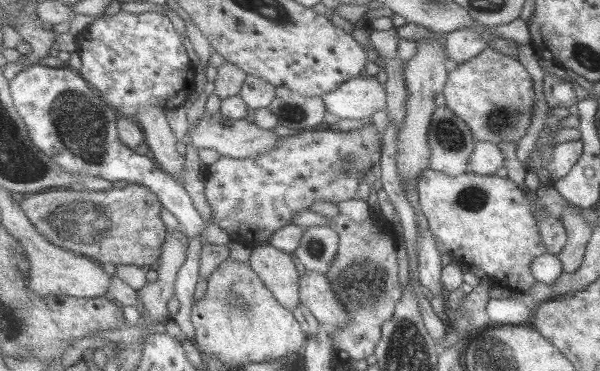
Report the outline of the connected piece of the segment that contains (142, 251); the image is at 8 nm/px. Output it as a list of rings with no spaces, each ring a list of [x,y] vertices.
[[[129,183],[126,187],[113,187],[107,190],[95,191],[86,189],[78,191],[71,188],[40,193],[32,193],[28,198],[17,198],[23,210],[29,215],[32,223],[37,226],[51,242],[57,246],[75,251],[76,253],[95,258],[101,263],[113,262],[120,264],[132,264],[148,268],[160,259],[167,237],[170,235],[169,228],[161,216],[164,204],[160,196],[153,192],[152,188],[142,184]]]

